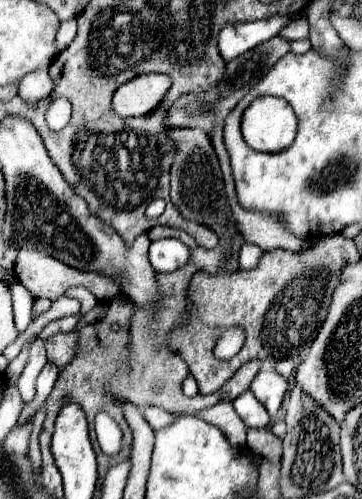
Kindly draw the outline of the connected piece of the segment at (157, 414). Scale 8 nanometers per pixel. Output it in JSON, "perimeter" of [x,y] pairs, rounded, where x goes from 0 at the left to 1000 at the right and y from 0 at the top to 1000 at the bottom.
{"perimeter":[[[403,814],[403,822],[392,822],[392,830],[398,830],[403,846],[409,846],[425,862],[442,862],[442,858],[453,858],[453,854],[464,854],[464,850],[475,850],[475,846],[486,842],[481,830],[459,826],[459,822],[436,818],[436,814]]]}

